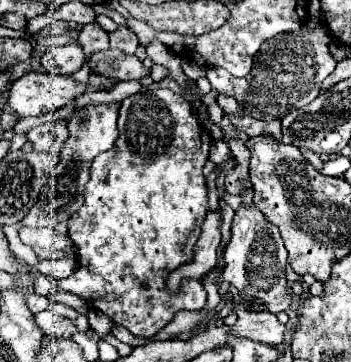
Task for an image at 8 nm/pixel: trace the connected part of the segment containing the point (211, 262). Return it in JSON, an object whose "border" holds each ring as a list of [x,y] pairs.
{"border":[[[219,210],[213,212],[213,214],[207,214],[207,218],[203,222],[203,228],[201,228],[203,230],[201,238],[195,244],[193,260],[179,266],[177,270],[169,272],[169,276],[167,276],[165,284],[167,284],[169,292],[177,294],[181,290],[181,280],[189,280],[189,278],[201,280],[217,264],[217,244],[221,240],[219,226],[221,226]]]}

